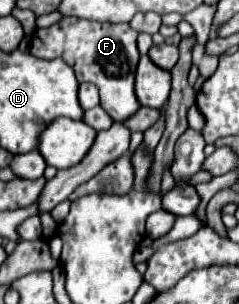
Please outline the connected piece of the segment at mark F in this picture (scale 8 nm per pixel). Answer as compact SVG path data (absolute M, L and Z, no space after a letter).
M65 16L49 28L37 28L31 54L37 58L63 58L77 74L79 82L93 82L99 88L101 106L117 122L133 116L141 104L135 96L135 70L139 64L137 32L129 24L91 22L75 16Z

